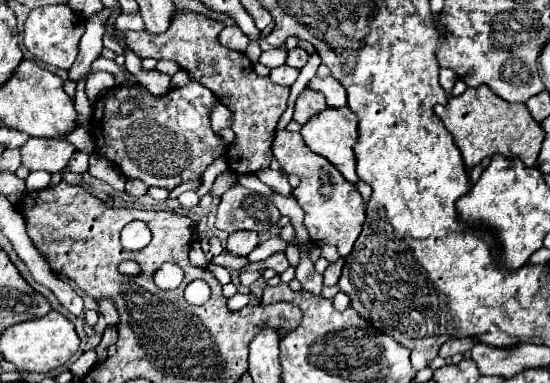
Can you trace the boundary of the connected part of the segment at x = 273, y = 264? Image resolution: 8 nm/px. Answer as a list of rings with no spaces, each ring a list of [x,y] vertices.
[[[274,255],[274,257],[269,257],[268,259],[260,262],[249,262],[244,268],[239,271],[240,273],[246,271],[256,271],[260,269],[274,269],[278,275],[282,275],[286,269],[288,269],[288,261],[284,255]]]

